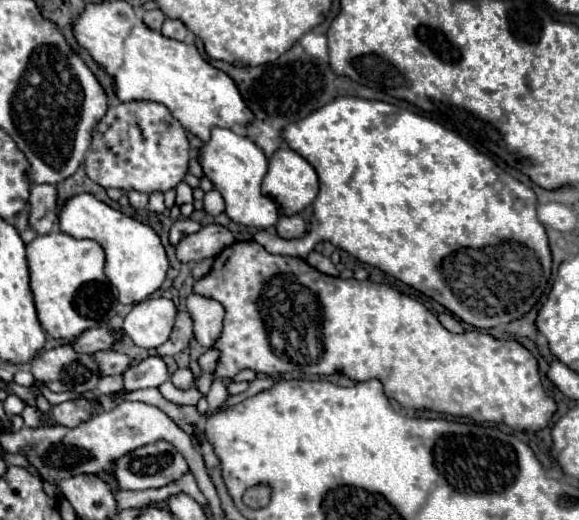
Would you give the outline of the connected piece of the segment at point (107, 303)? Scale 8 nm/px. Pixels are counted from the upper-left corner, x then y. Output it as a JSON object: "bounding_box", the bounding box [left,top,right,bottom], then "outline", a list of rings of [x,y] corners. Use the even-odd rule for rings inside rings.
{"bounding_box":[26,232,116,342],"outline":[[[64,232],[36,236],[26,246],[30,272],[30,290],[42,328],[66,342],[76,340],[82,332],[106,326],[116,314],[116,298],[104,274],[104,250],[94,240],[76,240]]]}

